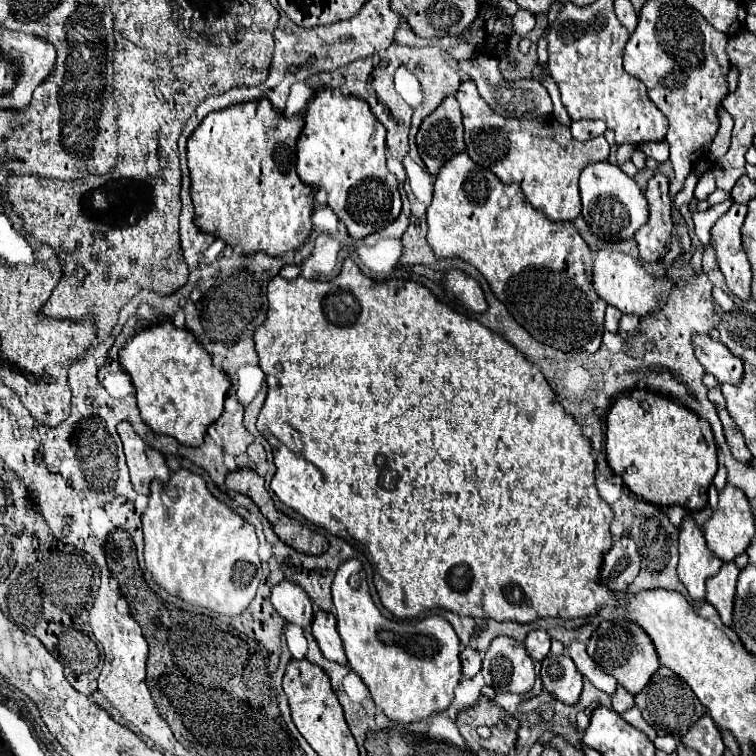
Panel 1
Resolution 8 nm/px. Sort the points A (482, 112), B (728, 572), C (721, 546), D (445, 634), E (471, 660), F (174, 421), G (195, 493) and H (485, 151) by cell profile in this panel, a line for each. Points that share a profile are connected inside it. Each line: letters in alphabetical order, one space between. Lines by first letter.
A H
B
C
D
E
F
G

